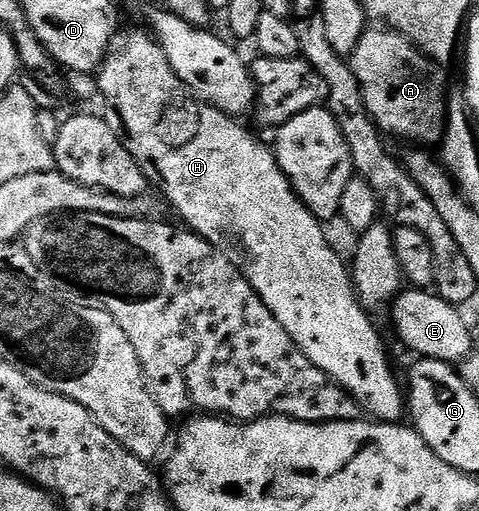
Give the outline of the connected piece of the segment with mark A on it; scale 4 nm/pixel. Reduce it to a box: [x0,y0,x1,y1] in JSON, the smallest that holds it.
[349,28,449,144]

